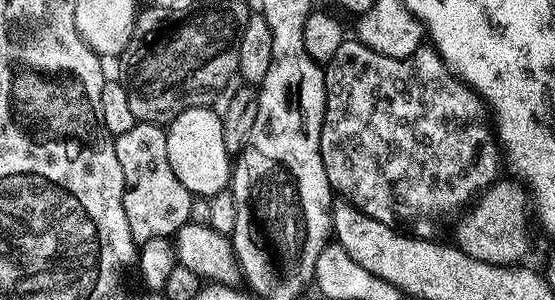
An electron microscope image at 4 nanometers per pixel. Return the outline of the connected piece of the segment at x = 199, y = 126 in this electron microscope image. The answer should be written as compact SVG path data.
M214 107L186 108L166 125L169 166L181 178L181 186L191 191L192 197L210 198L228 191L231 182L233 156L225 150L223 118Z

